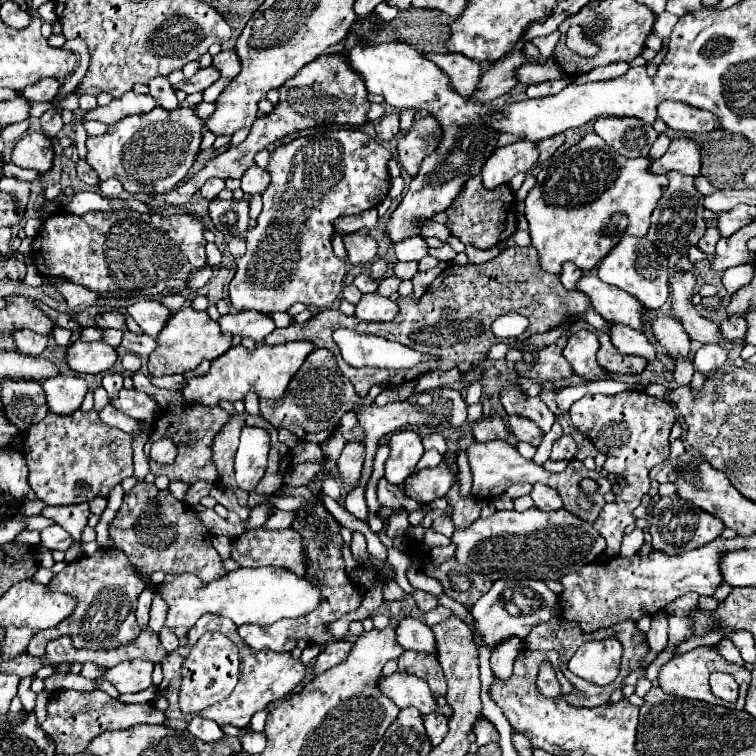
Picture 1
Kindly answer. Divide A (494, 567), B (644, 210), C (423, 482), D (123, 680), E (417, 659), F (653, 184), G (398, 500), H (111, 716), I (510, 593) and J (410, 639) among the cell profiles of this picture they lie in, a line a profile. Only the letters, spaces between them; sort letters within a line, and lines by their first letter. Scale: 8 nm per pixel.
A
B F
C
D
E
G
H
I
J

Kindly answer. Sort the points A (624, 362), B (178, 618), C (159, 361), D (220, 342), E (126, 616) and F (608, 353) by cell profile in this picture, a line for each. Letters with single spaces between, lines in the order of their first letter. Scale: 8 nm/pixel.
A F
B
C D
E

